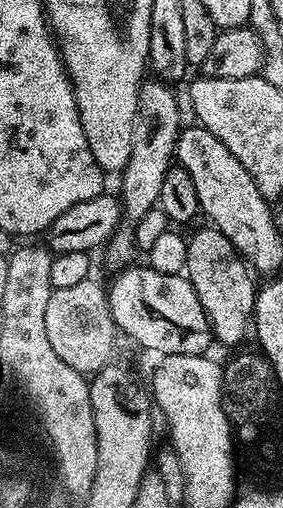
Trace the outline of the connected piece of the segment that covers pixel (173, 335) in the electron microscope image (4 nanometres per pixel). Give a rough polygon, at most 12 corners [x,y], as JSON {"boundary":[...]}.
{"boundary":[[146,265],[107,291],[116,328],[156,356],[202,355],[211,323],[186,274]]}

